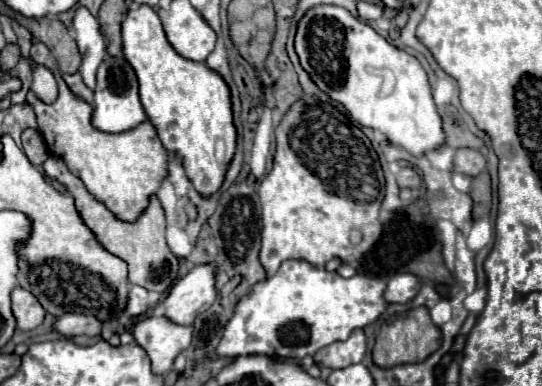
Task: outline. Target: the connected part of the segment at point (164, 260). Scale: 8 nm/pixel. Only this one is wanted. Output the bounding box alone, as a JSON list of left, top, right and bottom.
[44,155,178,293]

